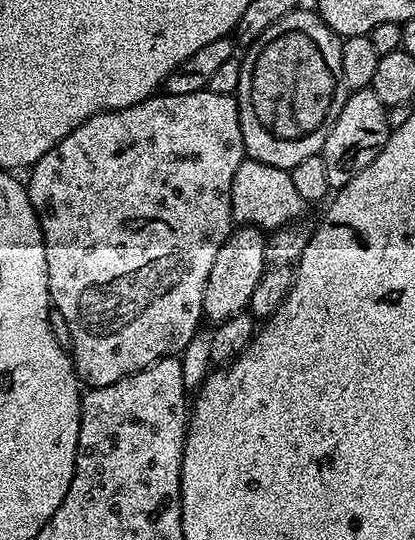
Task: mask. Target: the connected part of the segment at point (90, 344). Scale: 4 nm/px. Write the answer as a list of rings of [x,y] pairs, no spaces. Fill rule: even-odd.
[[[207,89],[186,96],[160,92],[130,108],[107,110],[90,116],[90,120],[74,128],[74,132],[66,135],[54,148],[50,148],[50,152],[46,152],[46,156],[42,156],[42,160],[30,167],[29,174],[32,175],[26,178],[26,185],[30,204],[42,228],[48,291],[55,313],[60,313],[59,317],[66,328],[70,328],[70,357],[81,383],[92,388],[114,384],[158,360],[183,354],[186,344],[190,344],[190,340],[202,326],[204,289],[210,276],[210,268],[214,268],[214,256],[218,256],[218,248],[222,248],[234,229],[230,184],[234,184],[234,172],[238,172],[238,164],[242,164],[245,157],[240,105],[233,95],[210,92]]]

